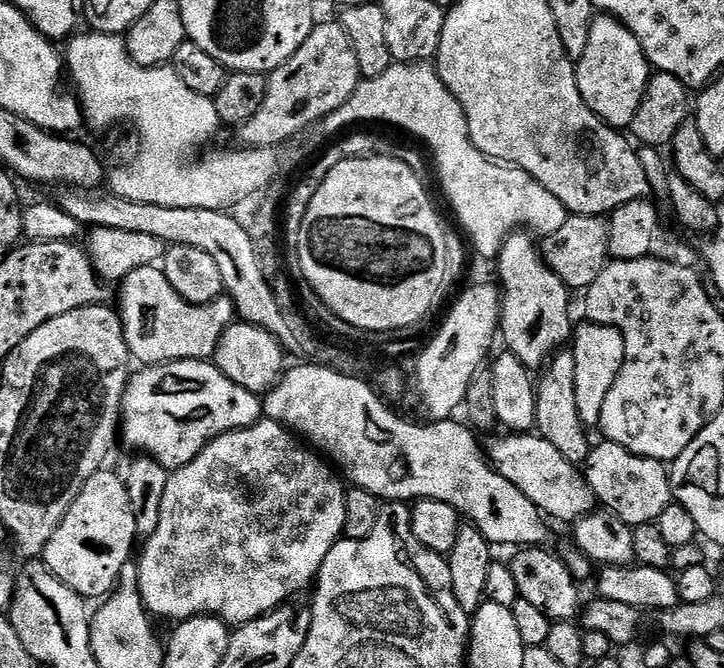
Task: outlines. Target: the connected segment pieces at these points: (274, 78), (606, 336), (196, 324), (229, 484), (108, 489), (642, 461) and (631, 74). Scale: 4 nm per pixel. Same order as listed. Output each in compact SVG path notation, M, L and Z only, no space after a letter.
M317 23L310 38L267 77L268 89L262 106L245 124L239 125L239 143L245 148L279 149L279 144L306 133L312 125L338 110L354 94L361 79L360 63L343 23Z
M583 323L575 325L570 351L574 354L574 395L578 398L578 414L584 427L592 430L599 425L606 394L610 394L614 378L618 378L622 370L622 362L626 358L626 342L624 335L610 324Z
M153 266L134 270L125 280L119 281L120 308L118 315L120 324L124 327L124 337L128 343L128 351L133 361L141 360L144 366L154 364L173 364L175 360L206 360L211 361L216 354L216 347L227 330L228 325L233 323L234 309L231 300L221 298L209 304L191 304L181 298L166 282L166 274L163 267Z
M261 418L256 424L214 438L186 467L175 469L166 482L158 526L154 534L143 541L144 553L140 556L140 564L138 563L140 597L144 600L144 607L153 617L165 616L171 622L188 620L191 616L216 616L229 626L239 626L287 605L291 596L296 596L307 588L309 591L313 587L322 562L326 562L326 554L330 554L333 546L344 536L347 497L345 481L338 475L337 469L323 455L317 454L278 422Z
M101 470L86 486L54 530L43 550L42 560L63 584L85 598L104 598L115 589L121 572L129 567L132 543L138 540L130 494L126 494L123 475Z
M600 442L600 445L593 447L589 451L588 459L583 465L582 471L584 479L587 480L593 497L597 501L600 500L605 509L611 512L622 522L630 525L650 524L655 522L662 514L662 510L666 510L668 504L673 503L672 481L670 472L661 461L651 460L645 456L635 456L630 450L626 450L622 446L611 442Z
M600 14L590 26L590 39L582 58L575 61L576 85L590 110L599 120L617 130L631 129L634 114L642 106L642 94L650 75L650 65L638 38L615 16Z

